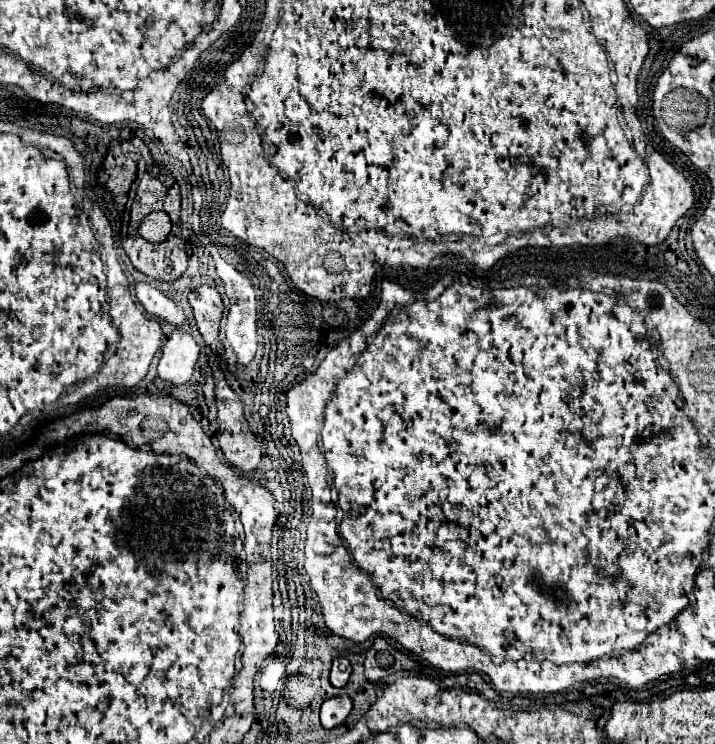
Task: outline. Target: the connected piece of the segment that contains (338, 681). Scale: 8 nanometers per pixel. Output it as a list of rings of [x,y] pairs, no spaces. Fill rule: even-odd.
[[[336,658],[332,664],[332,672],[330,672],[330,682],[332,686],[344,686],[348,682],[350,676],[350,662],[346,658]]]

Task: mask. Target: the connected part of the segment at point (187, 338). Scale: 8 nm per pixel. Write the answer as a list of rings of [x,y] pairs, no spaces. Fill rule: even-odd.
[[[174,330],[162,348],[162,358],[158,362],[158,378],[168,386],[184,386],[194,372],[198,354],[200,348],[196,340],[188,332]]]

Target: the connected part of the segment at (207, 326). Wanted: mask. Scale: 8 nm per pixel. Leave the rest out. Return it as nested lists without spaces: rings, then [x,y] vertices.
[[[198,286],[190,292],[188,302],[192,306],[196,326],[202,334],[204,344],[218,344],[218,330],[220,330],[220,318],[222,318],[222,298],[214,286]]]

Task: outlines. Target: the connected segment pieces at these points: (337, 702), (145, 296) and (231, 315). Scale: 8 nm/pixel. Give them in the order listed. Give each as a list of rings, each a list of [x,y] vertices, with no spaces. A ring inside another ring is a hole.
[[[336,696],[328,698],[320,708],[320,722],[324,728],[336,728],[340,726],[348,714],[352,712],[352,698],[350,696]]]
[[[138,282],[136,284],[136,298],[140,300],[140,304],[144,306],[144,310],[154,316],[154,318],[162,318],[164,322],[180,328],[184,324],[184,312],[182,308],[178,308],[170,298],[166,298],[156,286],[148,284],[148,282]]]
[[[228,312],[226,338],[238,356],[242,366],[254,360],[258,340],[256,340],[256,312]]]

